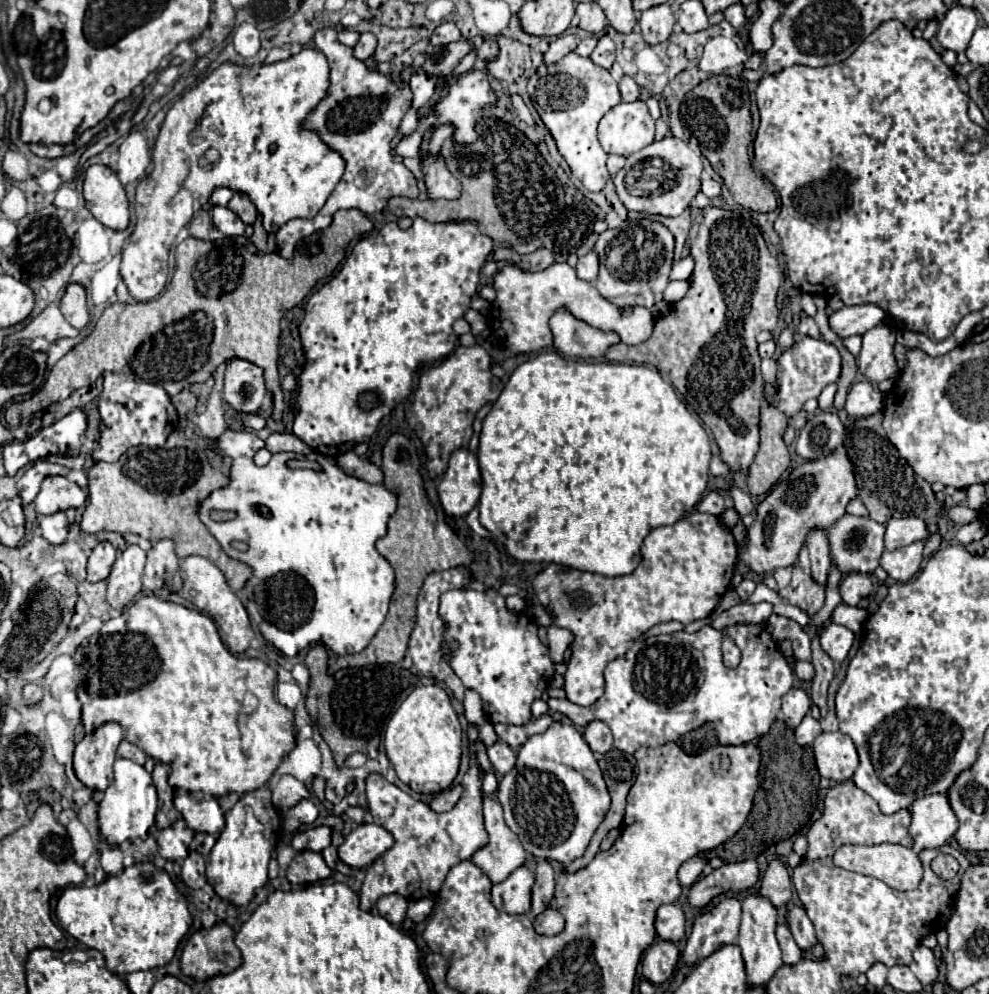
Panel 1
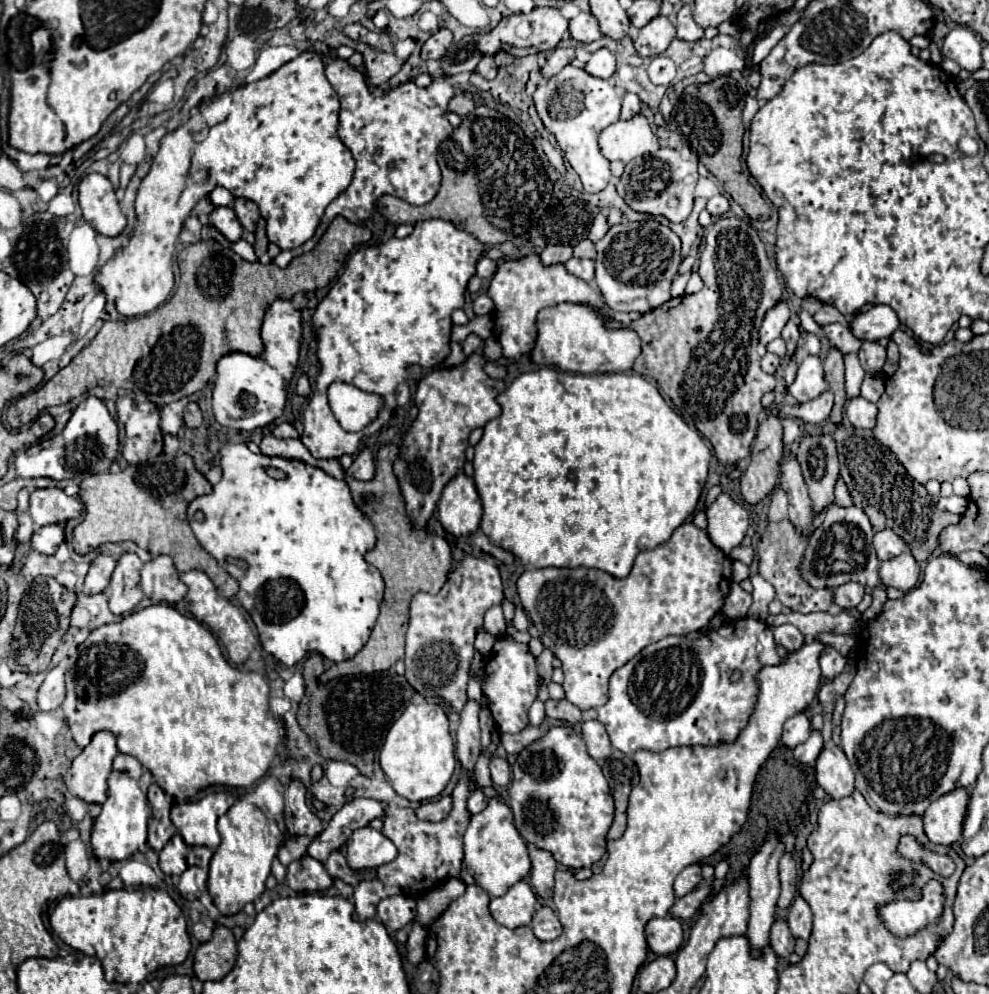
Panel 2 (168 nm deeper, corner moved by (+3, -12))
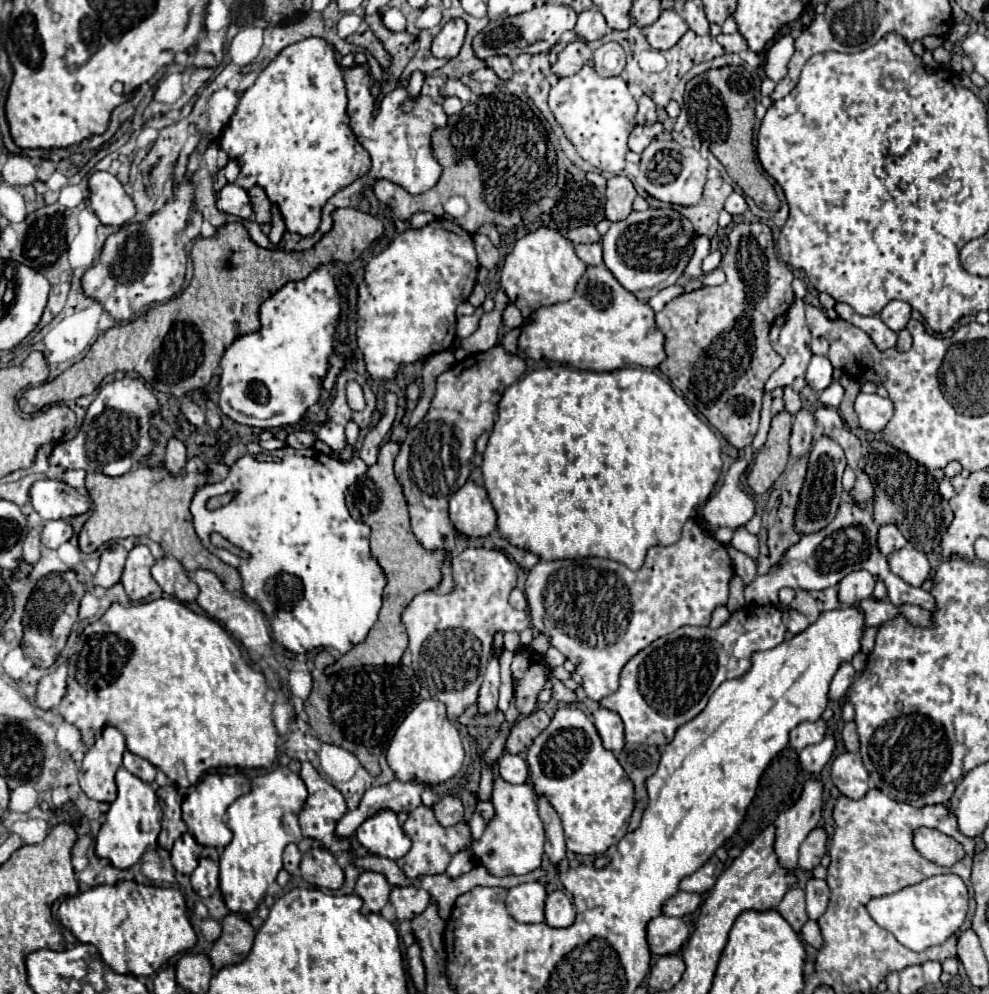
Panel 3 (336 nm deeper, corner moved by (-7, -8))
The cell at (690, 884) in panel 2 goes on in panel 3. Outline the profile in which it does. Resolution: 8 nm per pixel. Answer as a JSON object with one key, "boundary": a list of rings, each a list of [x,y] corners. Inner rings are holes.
{"boundary":[[[718,857],[708,859],[698,871],[694,871],[692,875],[688,875],[680,881],[680,889],[690,891],[690,893],[708,893],[716,883],[718,863],[720,863]]]}

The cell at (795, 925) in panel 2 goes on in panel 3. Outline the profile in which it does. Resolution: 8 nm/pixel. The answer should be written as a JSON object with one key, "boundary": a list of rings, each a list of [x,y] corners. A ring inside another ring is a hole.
{"boundary":[[[808,879],[806,883],[806,911],[810,919],[820,919],[828,907],[830,889],[826,879]]]}

